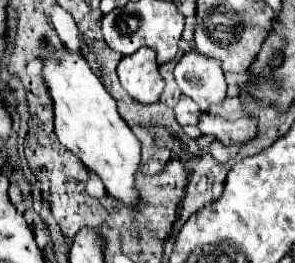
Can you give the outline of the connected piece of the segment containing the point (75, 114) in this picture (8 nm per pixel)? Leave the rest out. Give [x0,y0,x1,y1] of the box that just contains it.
[43,50,141,206]

